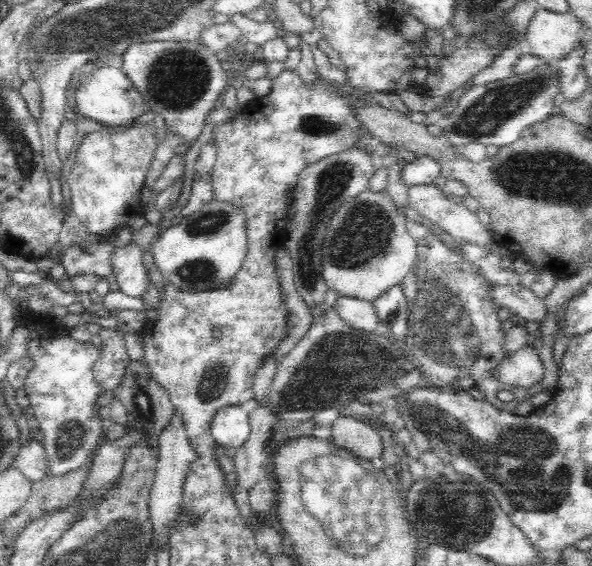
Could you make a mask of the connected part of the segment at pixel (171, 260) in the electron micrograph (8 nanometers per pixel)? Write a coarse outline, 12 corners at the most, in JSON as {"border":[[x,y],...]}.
{"border":[[211,201],[151,246],[181,291],[226,285],[247,256],[245,215]]}

